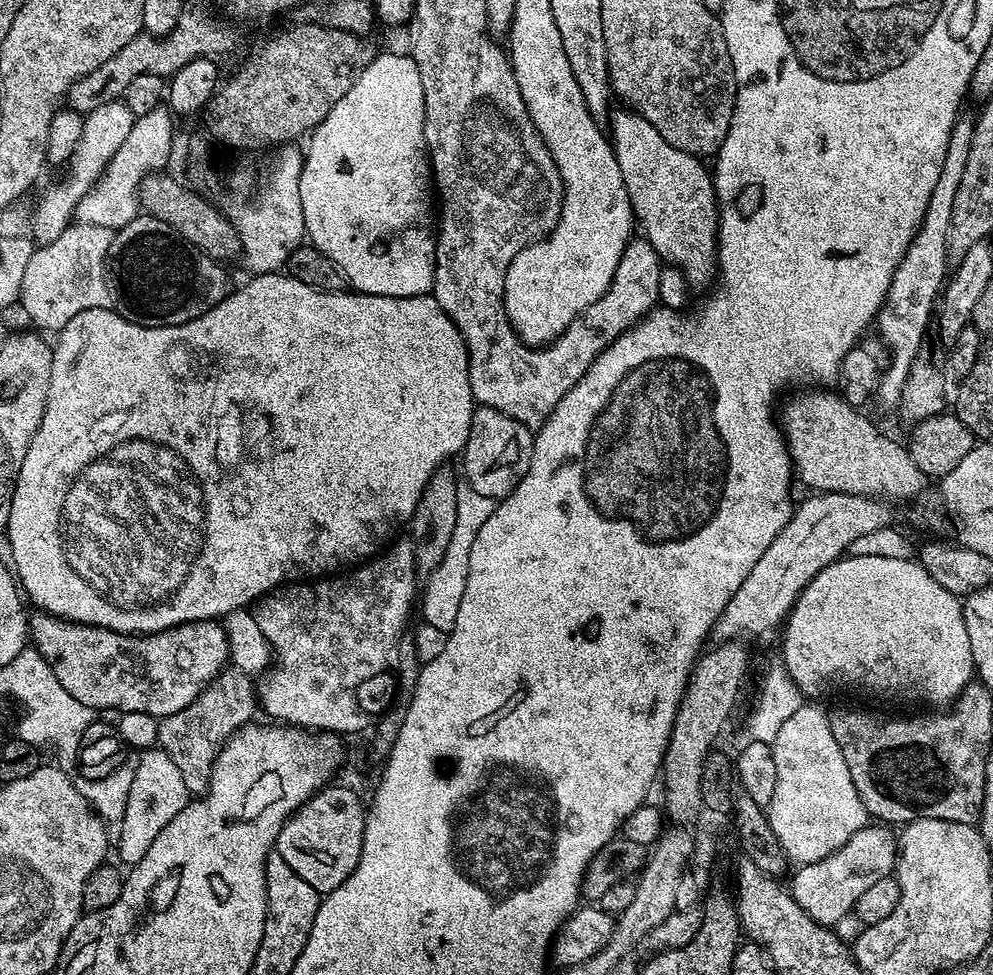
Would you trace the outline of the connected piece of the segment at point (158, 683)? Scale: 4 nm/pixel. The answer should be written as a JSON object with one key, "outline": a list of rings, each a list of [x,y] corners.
{"outline":[[[33,615],[30,620],[31,643],[40,651],[42,658],[46,658],[50,670],[54,670],[54,678],[58,678],[58,682],[62,682],[62,690],[66,690],[66,694],[70,694],[70,698],[82,702],[85,710],[105,708],[106,711],[114,712],[114,714],[137,711],[139,714],[148,714],[157,718],[178,714],[178,710],[190,706],[190,702],[194,702],[194,698],[198,698],[198,694],[204,690],[204,687],[215,678],[230,660],[228,639],[224,633],[224,627],[216,620],[195,620],[189,624],[179,624],[177,628],[168,628],[164,632],[149,632],[142,636],[133,636],[127,632],[112,632],[110,629],[100,628],[96,624],[78,624],[71,620],[64,620],[61,616],[36,615],[40,616],[35,617]]]}

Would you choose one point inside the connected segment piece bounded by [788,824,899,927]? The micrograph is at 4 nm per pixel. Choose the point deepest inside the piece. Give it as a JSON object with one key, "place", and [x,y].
{"place":[828,890]}

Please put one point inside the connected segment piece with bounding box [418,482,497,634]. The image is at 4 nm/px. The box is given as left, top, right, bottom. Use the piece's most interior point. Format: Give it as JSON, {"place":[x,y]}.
{"place":[443,594]}

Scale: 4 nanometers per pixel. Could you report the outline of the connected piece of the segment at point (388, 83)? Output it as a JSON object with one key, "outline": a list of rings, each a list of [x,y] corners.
{"outline":[[[396,52],[377,54],[362,70],[362,74],[346,90],[346,94],[326,114],[324,121],[313,128],[307,137],[308,148],[304,152],[304,165],[300,179],[300,201],[302,202],[302,218],[304,231],[310,244],[318,249],[336,265],[345,281],[355,291],[365,292],[371,296],[393,296],[394,298],[410,298],[411,296],[427,296],[431,293],[436,269],[436,233],[434,227],[434,177],[432,165],[428,159],[428,147],[424,137],[424,91],[420,71],[411,55],[399,56]]]}

